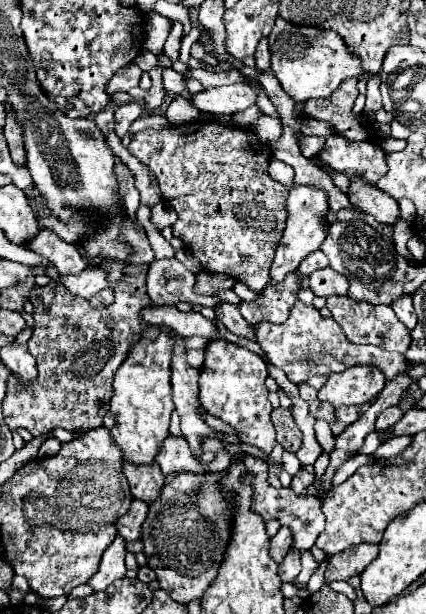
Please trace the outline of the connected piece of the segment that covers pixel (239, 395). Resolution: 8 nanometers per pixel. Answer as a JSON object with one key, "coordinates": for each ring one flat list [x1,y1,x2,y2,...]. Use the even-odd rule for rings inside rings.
{"coordinates":[[210,340,206,346,206,358,200,368,200,404,216,418,222,418,233,427,243,443,259,448,266,454,272,452,276,442,276,430,270,420,270,400,264,380,268,376,266,362,240,344,226,340]]}

